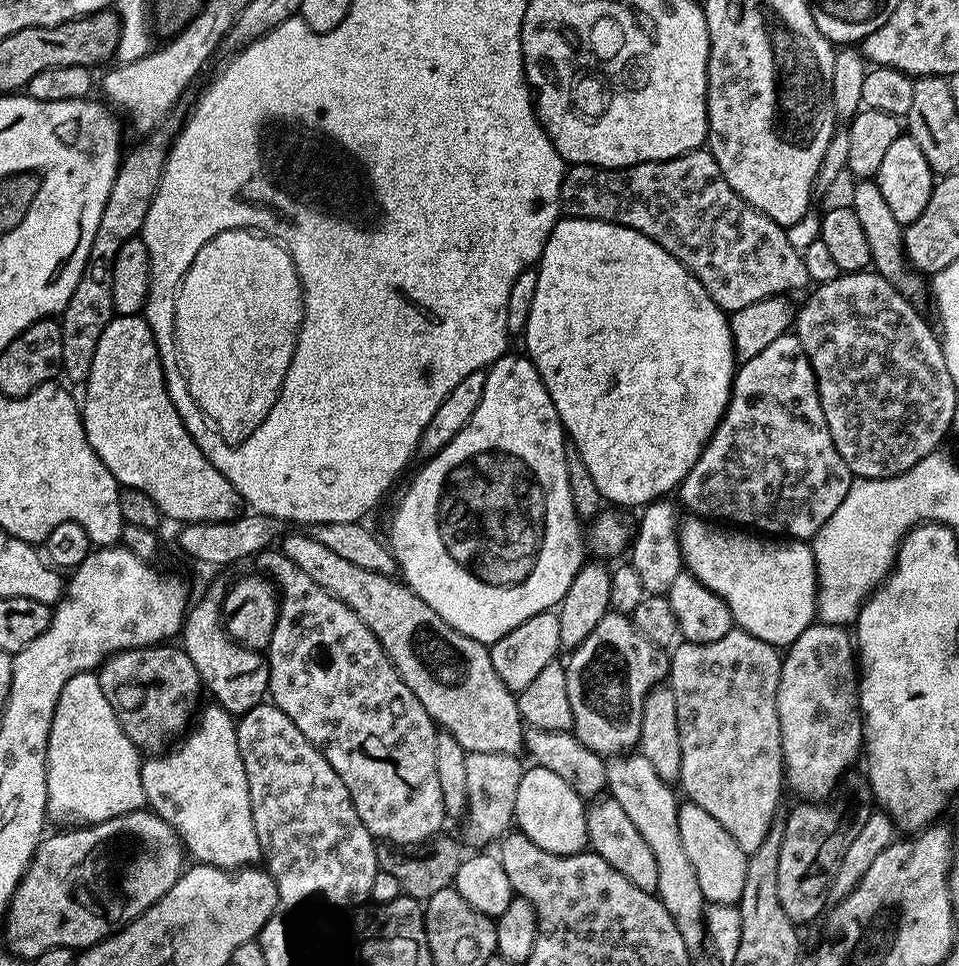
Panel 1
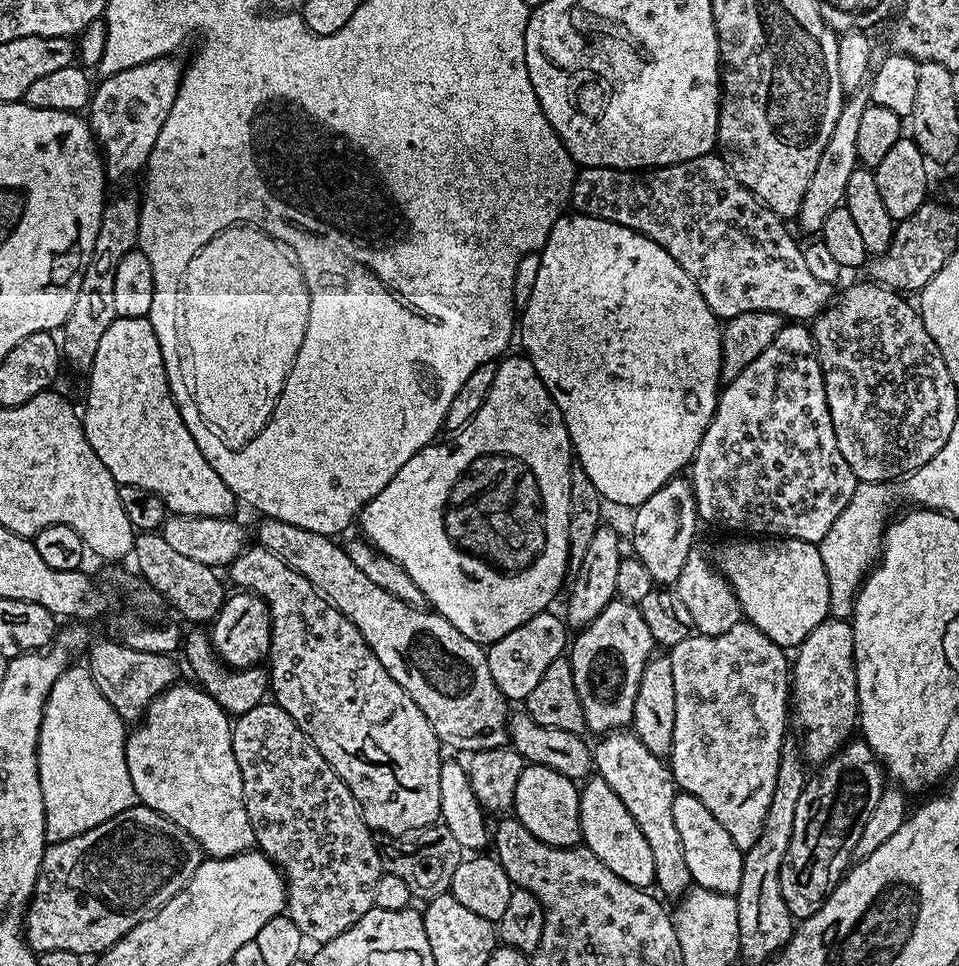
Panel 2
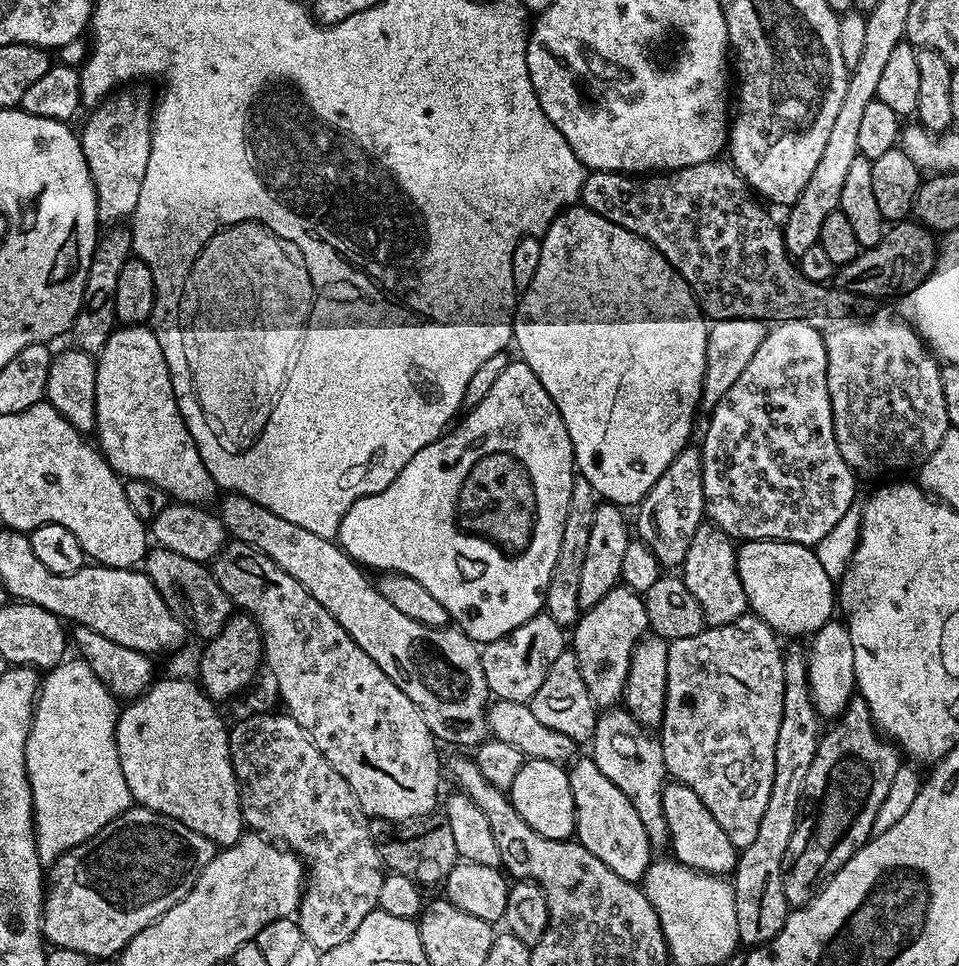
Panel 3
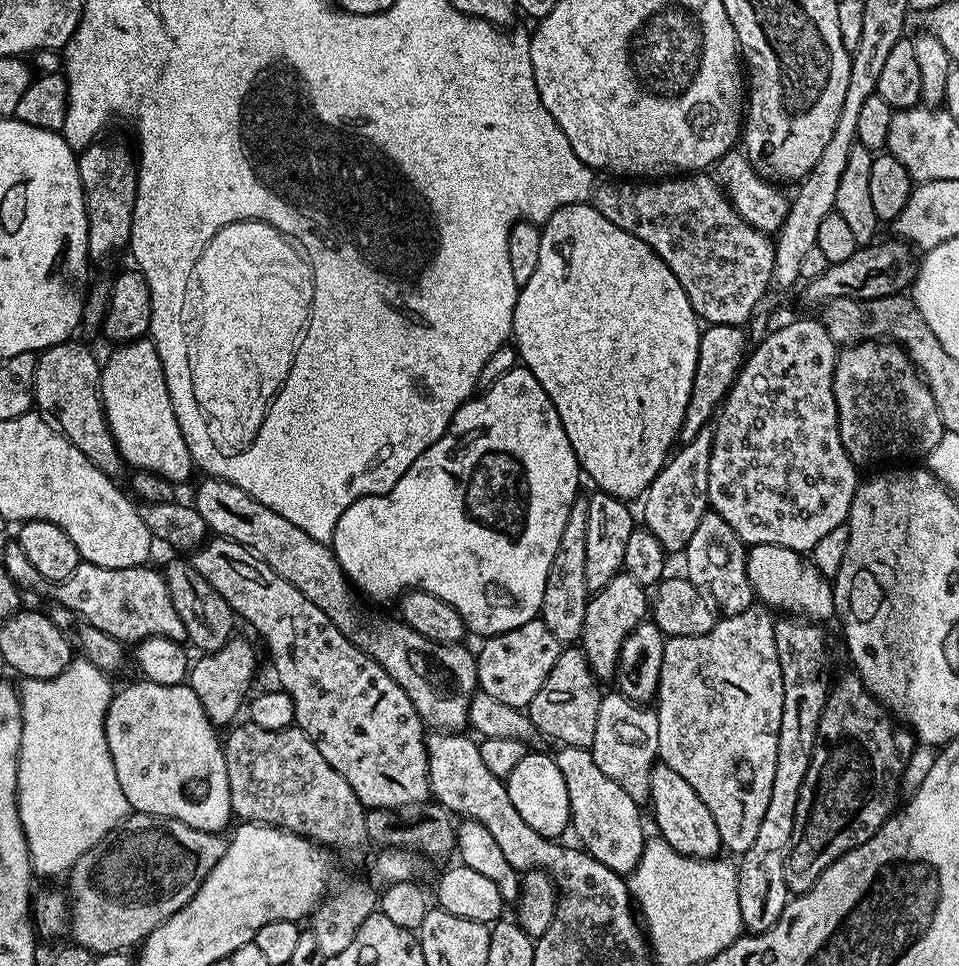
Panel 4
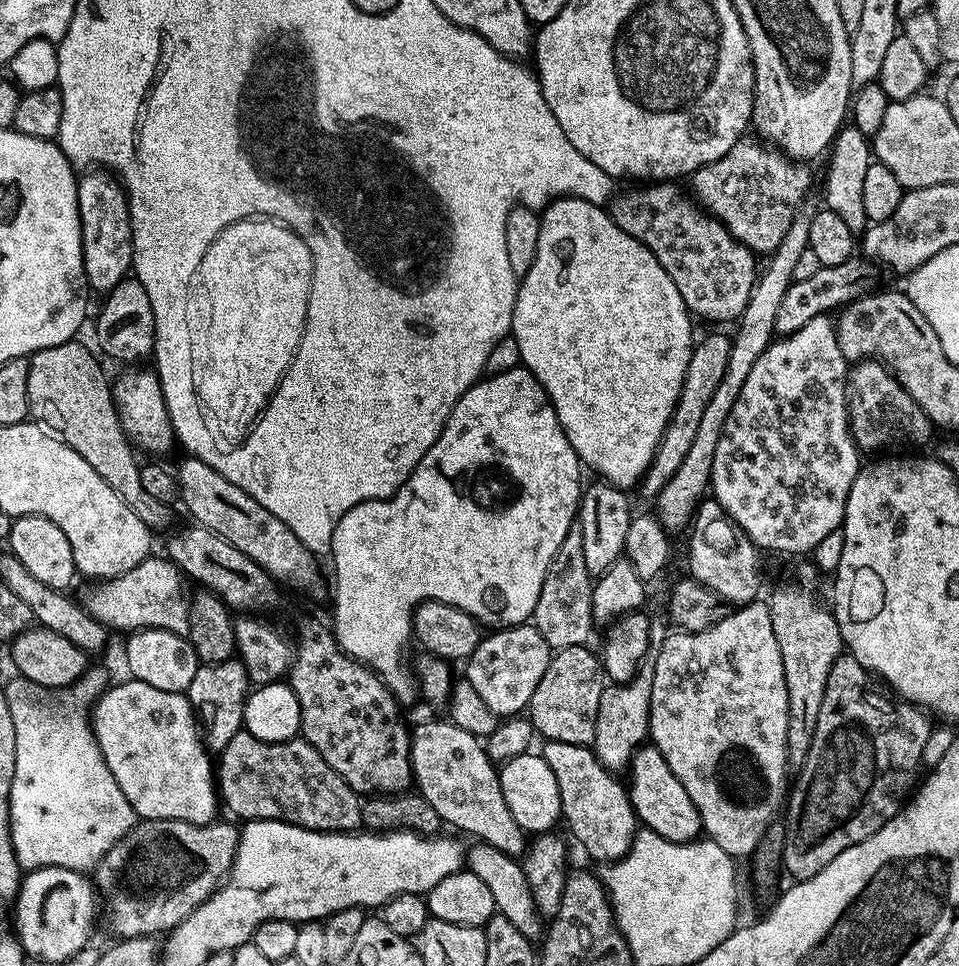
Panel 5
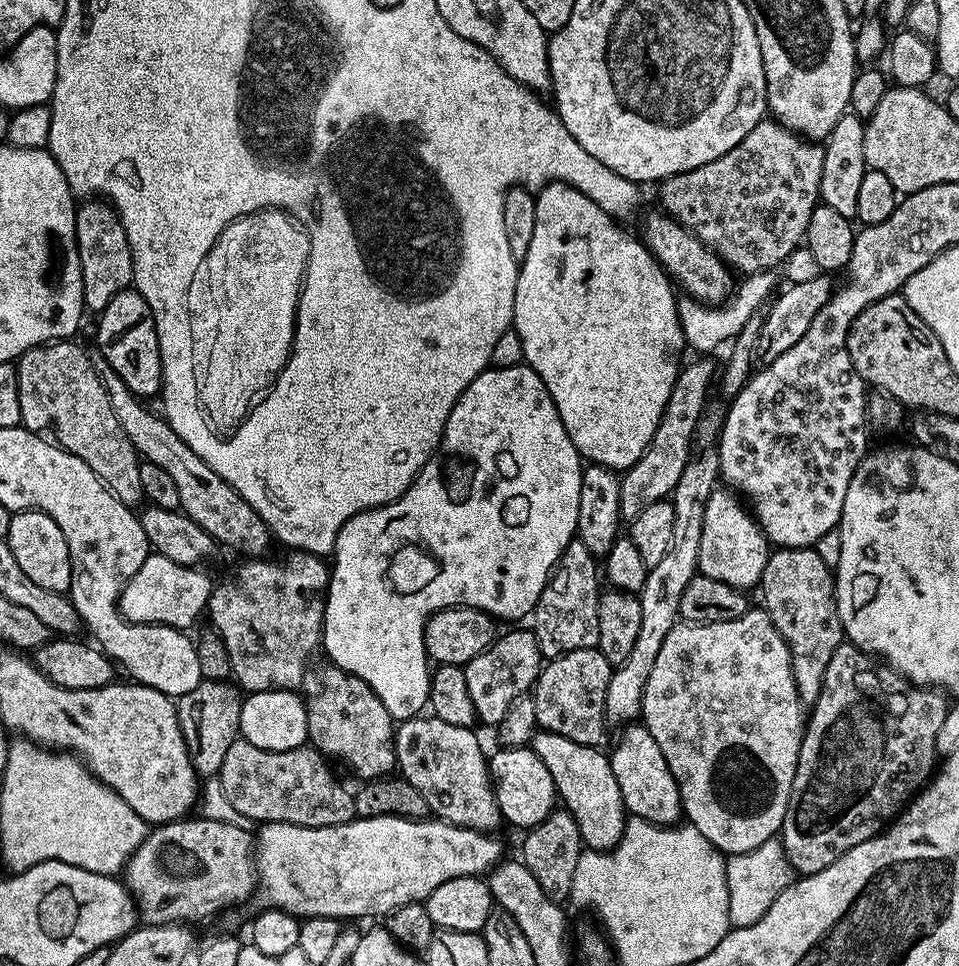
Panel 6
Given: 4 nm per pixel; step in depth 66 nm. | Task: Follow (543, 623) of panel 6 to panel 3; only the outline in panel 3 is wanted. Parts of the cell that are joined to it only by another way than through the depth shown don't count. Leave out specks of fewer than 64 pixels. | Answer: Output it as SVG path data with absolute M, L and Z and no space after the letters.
M577 475L573 479L570 506L566 510L566 526L562 526L562 546L558 546L558 562L554 562L554 570L550 574L550 582L546 586L543 607L546 615L554 618L554 622L558 622L561 626L575 625L580 618L582 609L578 606L578 586L582 583L582 562L586 559L586 545L590 543L590 529L594 526L594 514L601 502L600 495L594 490L594 486L590 486L590 482L586 482L584 476Z

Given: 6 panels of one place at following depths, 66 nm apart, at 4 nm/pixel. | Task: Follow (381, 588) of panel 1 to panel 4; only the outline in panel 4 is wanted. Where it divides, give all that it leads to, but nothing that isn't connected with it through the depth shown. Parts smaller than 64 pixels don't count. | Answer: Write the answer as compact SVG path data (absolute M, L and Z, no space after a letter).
M204 478L204 481L196 488L194 506L198 510L198 514L202 514L209 533L226 540L233 540L249 548L255 556L262 558L262 562L266 562L266 566L270 566L270 570L274 570L274 574L286 578L286 582L290 582L290 586L294 586L294 590L306 594L306 598L310 598L310 602L314 602L314 606L318 606L318 610L322 610L322 614L326 614L330 618L330 622L334 626L338 626L338 630L342 630L342 634L350 643L359 644L367 656L377 660L386 670L386 674L390 674L390 678L394 682L398 682L398 686L402 686L402 690L410 698L414 710L429 729L438 732L460 732L469 727L468 707L472 701L472 695L478 691L478 685L476 683L475 655L471 651L468 653L464 649L463 643L430 642L430 638L422 638L422 634L410 630L410 626L406 626L399 618L364 620L364 612L360 609L359 604L361 601L348 577L341 570L331 547L310 538L310 534L298 530L298 526L294 526L294 522L282 518L282 514L274 514L274 510L270 510L270 506L262 506L262 502L258 502L253 496L246 494L246 490L234 486L229 480Z

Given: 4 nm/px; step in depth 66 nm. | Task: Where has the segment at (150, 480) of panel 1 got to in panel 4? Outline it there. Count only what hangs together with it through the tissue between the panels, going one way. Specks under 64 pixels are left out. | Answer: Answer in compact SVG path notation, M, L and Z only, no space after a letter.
M151 338L132 340L129 344L119 345L115 351L108 361L103 361L100 369L100 401L104 404L108 429L118 446L120 457L129 469L157 472L171 484L183 485L183 480L190 479L194 473L194 465L186 438L182 438L182 429L178 427L178 418L174 418L170 390L166 390L166 374L162 374L162 361L158 358L154 342Z

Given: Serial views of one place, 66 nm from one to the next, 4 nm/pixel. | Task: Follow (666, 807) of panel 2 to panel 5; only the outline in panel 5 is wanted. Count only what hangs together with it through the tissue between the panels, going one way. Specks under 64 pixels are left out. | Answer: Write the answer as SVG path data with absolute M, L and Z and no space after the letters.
M641 663L636 676L629 684L609 683L602 694L602 702L598 702L598 722L594 730L594 742L591 749L596 753L596 757L602 762L602 766L613 774L620 774L620 771L627 769L632 763L632 756L636 749L641 747L649 739L648 719L650 718L650 694L652 693L652 683L654 682L654 663Z

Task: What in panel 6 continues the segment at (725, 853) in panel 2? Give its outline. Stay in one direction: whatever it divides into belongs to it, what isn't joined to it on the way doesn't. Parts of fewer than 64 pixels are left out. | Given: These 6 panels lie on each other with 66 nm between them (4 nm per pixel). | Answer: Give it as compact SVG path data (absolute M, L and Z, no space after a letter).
M633 722L627 725L621 732L624 733L621 734L620 741L613 746L612 752L610 751L610 759L612 769L614 770L614 778L618 778L618 790L622 790L622 802L624 803L625 809L627 809L632 816L649 820L651 824L663 824L665 826L675 825L677 821L684 816L684 807L682 806L682 798L678 794L678 782L674 782L674 774L670 774L670 766L666 766L666 758L662 758L662 750L658 750L658 742L654 742L654 738L650 738L650 730L646 730L643 723L640 722Z

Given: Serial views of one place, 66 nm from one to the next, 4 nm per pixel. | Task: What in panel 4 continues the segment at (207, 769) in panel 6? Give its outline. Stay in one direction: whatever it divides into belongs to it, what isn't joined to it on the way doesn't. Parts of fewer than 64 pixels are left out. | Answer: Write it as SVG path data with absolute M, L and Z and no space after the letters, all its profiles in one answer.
M236 634L221 649L205 652L199 659L201 660L197 664L195 661L191 665L186 682L194 694L198 694L198 702L202 702L202 710L206 710L206 718L210 718L212 724L231 725L237 719L235 716L239 714L240 707L243 704L245 707L253 691L251 688L252 679L256 676L256 652L250 641L243 640L240 634Z

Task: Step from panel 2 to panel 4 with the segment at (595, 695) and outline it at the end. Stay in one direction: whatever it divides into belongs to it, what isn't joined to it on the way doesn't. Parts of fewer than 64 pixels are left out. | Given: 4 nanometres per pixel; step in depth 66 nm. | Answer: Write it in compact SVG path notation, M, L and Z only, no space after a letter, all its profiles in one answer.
M625 571L619 572L602 590L591 593L586 606L586 622L584 633L578 641L579 647L584 649L584 657L595 674L597 681L611 681L616 674L618 666L618 654L622 650L622 642L634 630L634 626L645 623L650 616L649 593L630 574Z

